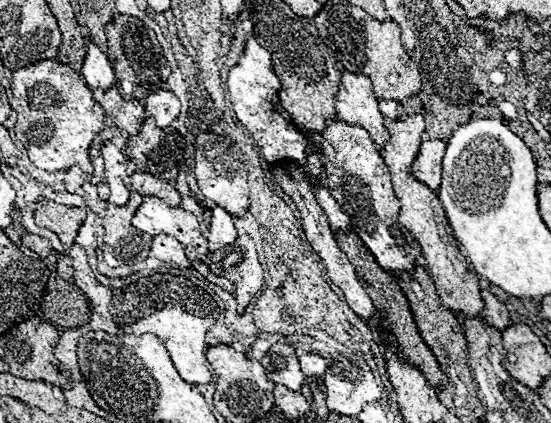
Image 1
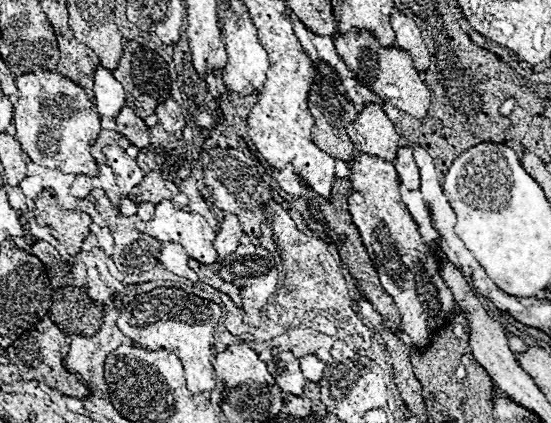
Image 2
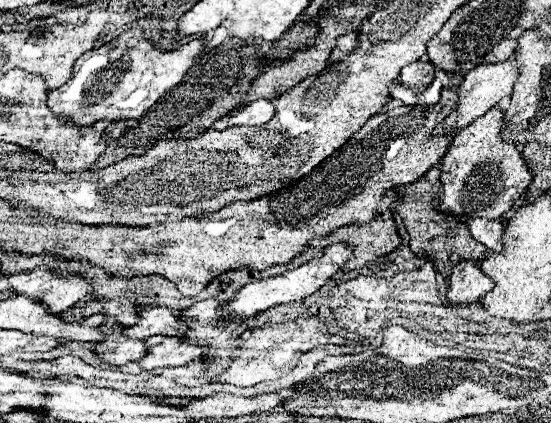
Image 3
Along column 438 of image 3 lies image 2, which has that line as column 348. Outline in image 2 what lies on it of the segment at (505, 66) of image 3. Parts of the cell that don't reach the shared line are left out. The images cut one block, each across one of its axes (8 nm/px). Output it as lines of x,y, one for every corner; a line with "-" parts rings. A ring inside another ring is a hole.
368,102
358,118
348,124
348,136
360,152
368,152
388,162
396,160
398,134
380,104

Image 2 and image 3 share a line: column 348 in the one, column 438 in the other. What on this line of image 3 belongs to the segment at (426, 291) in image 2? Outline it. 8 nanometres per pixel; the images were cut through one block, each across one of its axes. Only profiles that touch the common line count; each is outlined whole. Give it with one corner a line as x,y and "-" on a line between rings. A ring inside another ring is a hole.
490,110
482,118
474,120
468,128
454,134
444,158
440,160
440,184
442,194
434,200
434,206
448,216
472,216
498,220
514,202
526,192
532,174
520,158
516,146
500,140
502,110

